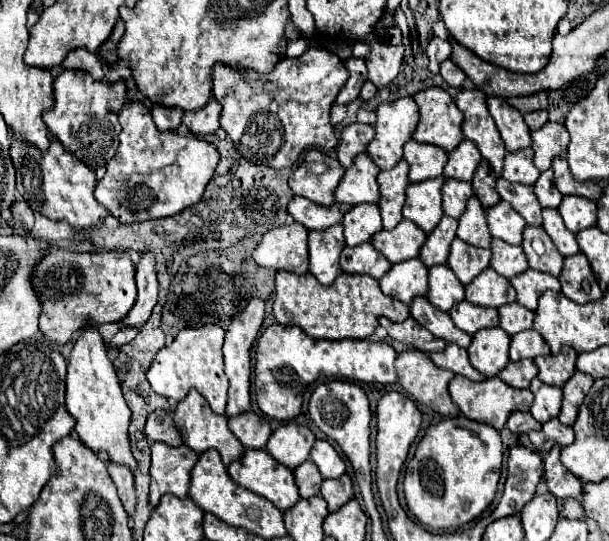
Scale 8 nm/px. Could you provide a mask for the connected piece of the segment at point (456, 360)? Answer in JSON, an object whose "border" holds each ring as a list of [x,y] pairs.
{"border":[[[447,344],[447,348],[443,352],[435,352],[435,354],[429,354],[431,360],[439,366],[439,368],[447,368],[447,370],[453,370],[455,374],[461,374],[461,376],[467,376],[469,380],[485,380],[485,376],[475,370],[471,364],[469,364],[469,358],[467,358],[467,350],[461,348],[461,346],[455,346],[455,344]]]}

